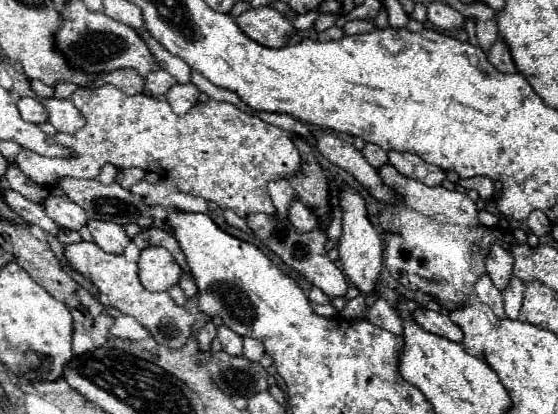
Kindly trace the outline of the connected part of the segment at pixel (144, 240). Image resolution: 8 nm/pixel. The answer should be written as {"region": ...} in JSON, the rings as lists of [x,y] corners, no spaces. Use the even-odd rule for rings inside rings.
{"region":[[[151,227],[151,229],[141,231],[137,237],[133,237],[133,241],[137,243],[139,249],[145,249],[145,247],[149,247],[149,245],[161,245],[161,247],[167,247],[167,249],[175,255],[175,259],[177,259],[177,263],[181,265],[181,269],[183,269],[187,275],[191,273],[189,267],[187,267],[187,263],[185,263],[185,255],[183,255],[183,251],[181,251],[177,239],[175,239],[169,231]]]}

